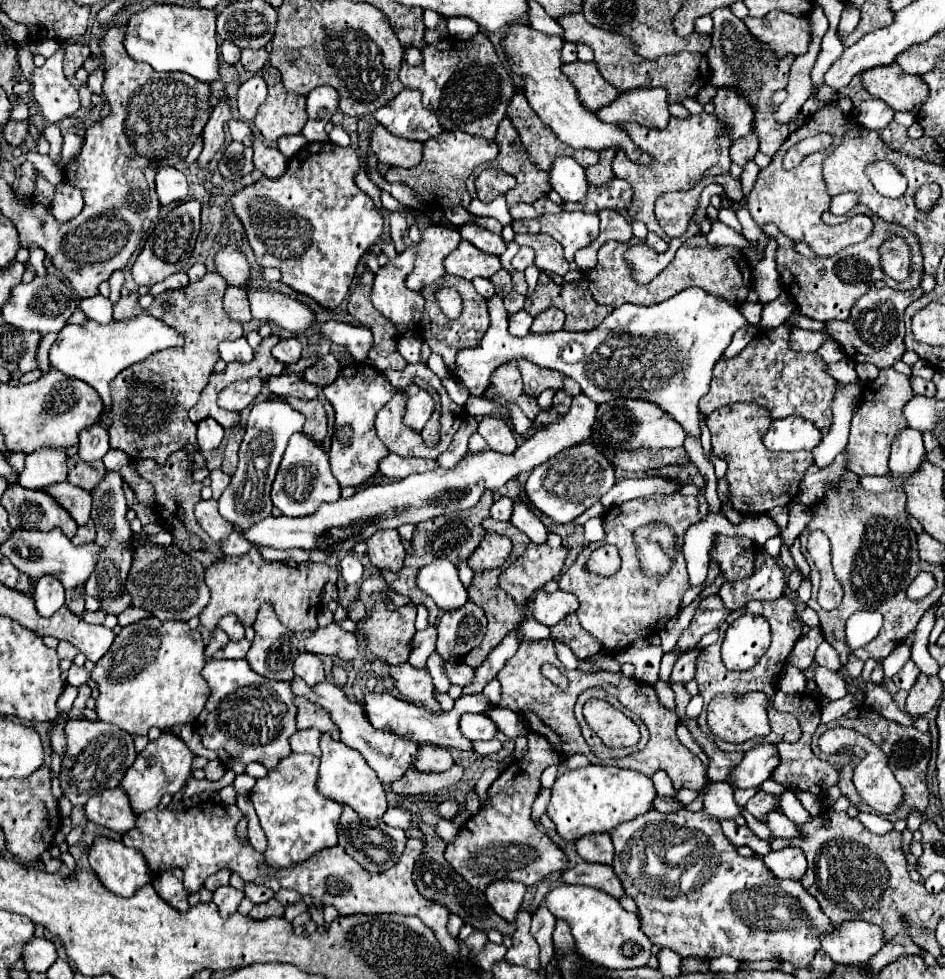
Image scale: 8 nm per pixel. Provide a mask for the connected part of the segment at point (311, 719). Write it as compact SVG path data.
M296 697L296 727L298 729L310 729L316 727L320 733L330 733L332 739L338 739L338 731L334 721L330 719L330 715L316 703L310 703L308 699Z

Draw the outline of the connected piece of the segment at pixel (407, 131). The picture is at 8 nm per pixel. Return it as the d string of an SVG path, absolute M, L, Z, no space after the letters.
M402 89L400 95L388 101L388 105L376 109L374 119L390 133L414 141L426 141L444 131L438 123L438 117L424 109L416 89Z

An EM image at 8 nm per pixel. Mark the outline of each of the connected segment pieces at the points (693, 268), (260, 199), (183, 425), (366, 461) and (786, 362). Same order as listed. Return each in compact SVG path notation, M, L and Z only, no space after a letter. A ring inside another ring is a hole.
M704 235L692 237L692 245L702 247L690 247L690 241L686 241L674 255L672 263L648 285L638 285L630 277L630 267L624 263L622 253L632 243L620 243L620 241L608 241L598 251L598 265L588 273L588 287L598 305L610 305L620 307L624 303L632 305L656 305L660 301L670 299L672 295L688 289L688 287L700 287L706 293L724 297L730 305L742 305L748 297L748 291L752 287L752 267L744 253L734 247L712 247L706 245ZM610 261L618 261L618 265L612 265Z
M308 143L298 155L288 161L288 169L278 179L262 177L258 183L242 189L230 201L240 217L256 261L262 267L280 269L280 283L298 293L308 295L324 309L336 309L350 291L358 259L372 243L382 239L382 217L374 201L354 185L354 173L360 171L360 161L352 147L334 143Z
M206 273L202 281L154 297L148 313L160 317L168 325L180 325L186 345L152 353L148 359L124 369L124 373L112 381L110 449L120 449L130 459L154 459L158 463L166 461L170 453L184 445L198 449L196 425L188 419L188 409L198 403L200 393L212 375L212 367L220 359L218 343L242 337L242 323L230 319L224 311L224 291L226 281L216 273ZM166 303L170 305L170 311L162 309Z
M354 361L354 363L344 365L336 381L326 385L322 391L334 409L334 431L336 433L332 435L332 447L328 453L332 473L340 485L360 487L378 471L378 461L384 455L389 454L388 449L380 443L376 435L374 419L380 407L384 407L390 401L392 393L396 393L396 389L382 375L382 371L378 371L374 365Z
M780 325L770 331L758 331L754 339L736 355L730 359L720 359L714 365L714 377L710 383L710 391L702 397L700 401L700 413L710 415L712 411L724 407L724 405L734 405L734 403L758 403L764 407L772 419L788 417L788 415L798 415L804 419L810 419L818 429L830 427L832 425L832 411L830 403L836 391L836 379L832 379L824 371L824 361L820 359L818 353L796 353L790 349L790 325Z

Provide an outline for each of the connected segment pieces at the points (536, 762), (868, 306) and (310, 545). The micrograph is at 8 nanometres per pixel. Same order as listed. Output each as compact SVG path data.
M528 733L528 753L522 759L514 759L500 773L500 777L488 789L488 801L480 803L480 809L460 827L454 841L446 843L446 861L474 889L484 891L488 883L494 883L498 879L536 885L546 875L566 869L568 859L562 849L530 819L532 803L542 789L540 773L548 765L558 763L558 753L552 751L548 741L538 733Z
M884 281L872 285L860 301L852 307L848 321L826 321L826 331L844 347L844 353L854 363L874 363L876 367L892 367L902 359L904 347L904 309L924 295L922 287L910 291L890 289Z
M584 393L572 399L572 407L568 413L560 415L558 421L544 425L530 439L518 445L516 453L502 455L496 451L480 451L468 453L458 465L452 469L432 469L426 473L416 473L402 481L394 481L388 485L372 485L362 487L350 499L338 499L332 503L320 505L320 509L306 517L266 517L242 535L262 547L274 549L294 549L300 547L304 551L330 551L344 555L358 541L366 541L380 529L398 529L404 523L420 523L430 517L456 513L462 509L470 509L478 503L486 489L500 489L506 481L530 473L540 463L558 455L562 449L572 447L576 443L586 441L592 435L592 425L596 421L598 405L588 399Z

